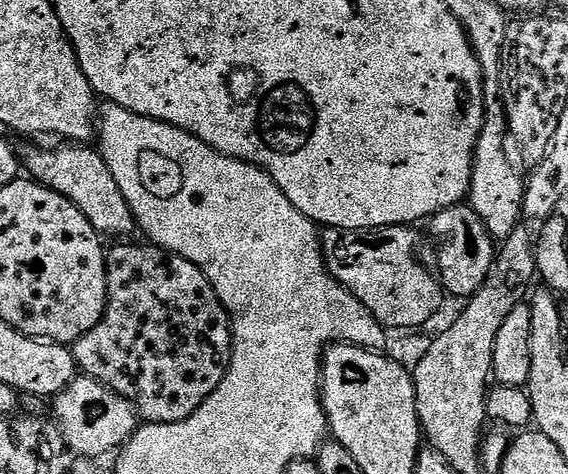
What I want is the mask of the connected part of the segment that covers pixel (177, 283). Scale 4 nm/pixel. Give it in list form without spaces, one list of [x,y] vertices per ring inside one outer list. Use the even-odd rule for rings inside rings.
[[[145,245],[109,247],[106,256],[106,311],[94,328],[84,336],[80,336],[80,340],[76,340],[72,344],[74,364],[85,377],[103,382],[108,388],[112,388],[112,392],[128,399],[134,405],[139,419],[143,423],[172,424],[173,422],[183,422],[188,420],[188,416],[192,416],[192,412],[196,412],[200,408],[200,404],[204,404],[204,400],[208,400],[208,396],[212,396],[212,392],[216,392],[216,388],[224,380],[232,353],[231,317],[223,308],[222,301],[216,296],[212,284],[208,284],[204,272],[200,272],[200,268],[196,264],[184,260],[179,254],[171,254],[160,246]]]

